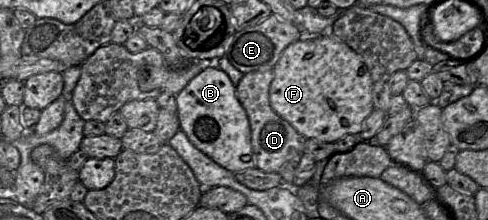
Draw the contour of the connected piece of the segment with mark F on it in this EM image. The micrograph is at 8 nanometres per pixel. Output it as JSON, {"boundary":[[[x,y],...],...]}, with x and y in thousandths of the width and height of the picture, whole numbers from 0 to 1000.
{"boundary":[[[674,150],[623,164],[590,205],[561,314],[551,405],[555,491],[627,632],[684,650],[707,614],[736,614],[748,541],[764,505],[764,364],[736,245]]]}

